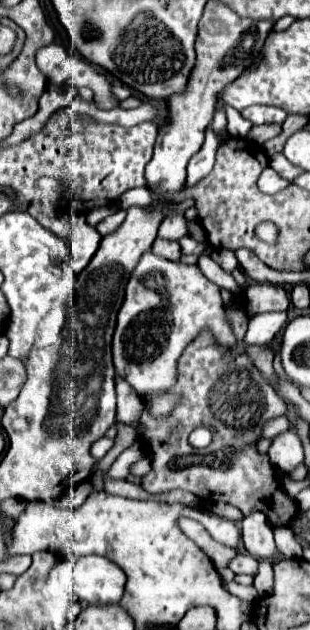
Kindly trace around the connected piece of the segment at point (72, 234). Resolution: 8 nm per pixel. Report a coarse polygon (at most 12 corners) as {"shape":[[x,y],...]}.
{"shape":[[85,216],[34,217],[67,239],[71,269],[81,273],[102,236]]}

